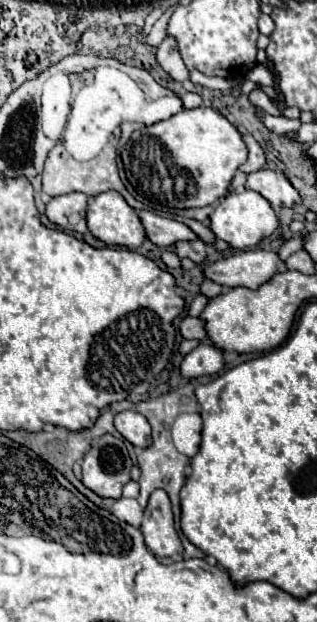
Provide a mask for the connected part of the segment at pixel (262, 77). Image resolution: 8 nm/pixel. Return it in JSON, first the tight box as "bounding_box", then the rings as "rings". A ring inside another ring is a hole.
{"bounding_box":[246,64,274,86],"rings":[[[262,64],[252,68],[252,72],[248,72],[246,78],[252,80],[252,82],[258,82],[258,84],[264,84],[264,86],[272,86],[274,84],[274,74],[270,72],[270,68],[266,68]]]}

